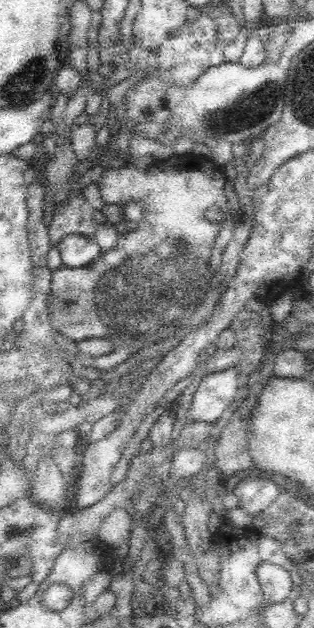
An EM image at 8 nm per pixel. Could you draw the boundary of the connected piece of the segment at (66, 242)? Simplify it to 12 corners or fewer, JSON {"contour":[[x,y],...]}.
{"contour":[[69,234],[56,245],[63,265],[77,268],[101,257],[94,237]]}

